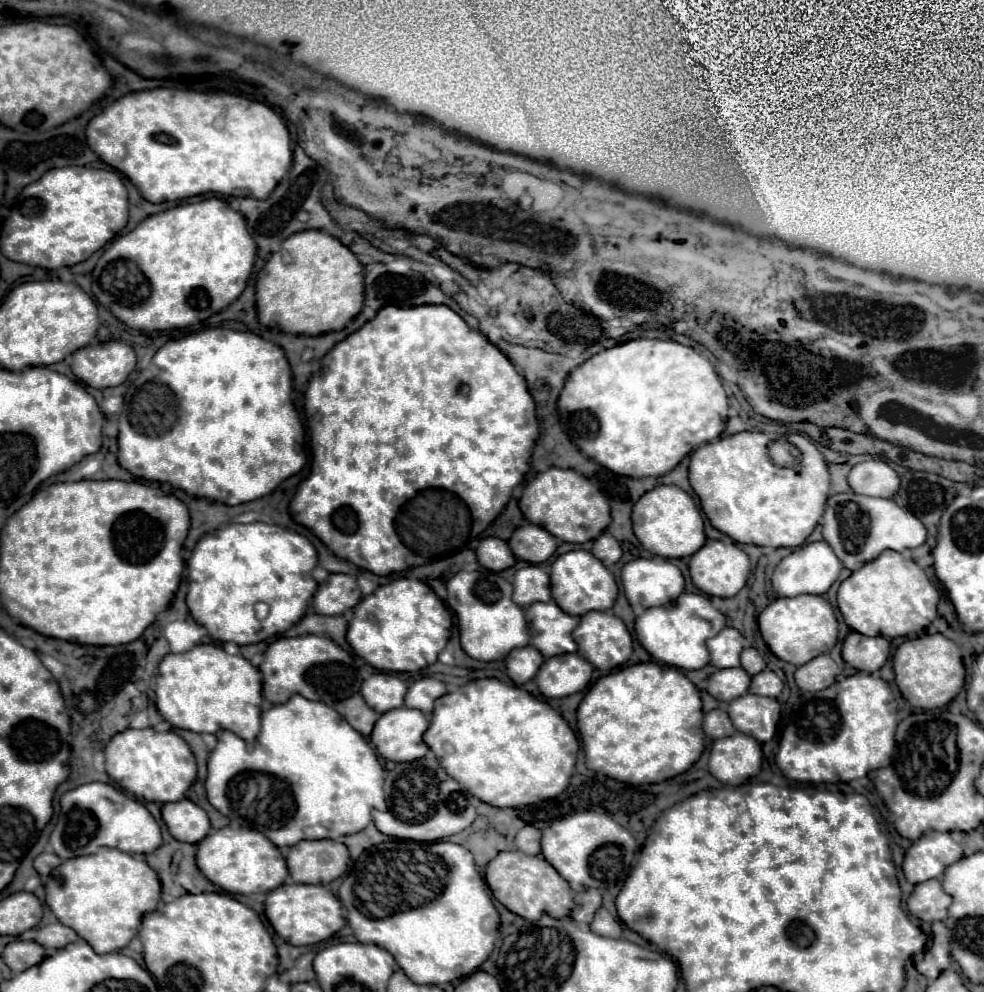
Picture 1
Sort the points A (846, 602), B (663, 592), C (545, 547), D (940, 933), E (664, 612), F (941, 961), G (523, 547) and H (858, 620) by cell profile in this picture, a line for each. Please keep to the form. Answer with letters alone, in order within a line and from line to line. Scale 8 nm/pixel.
A H
B
C G
D F
E

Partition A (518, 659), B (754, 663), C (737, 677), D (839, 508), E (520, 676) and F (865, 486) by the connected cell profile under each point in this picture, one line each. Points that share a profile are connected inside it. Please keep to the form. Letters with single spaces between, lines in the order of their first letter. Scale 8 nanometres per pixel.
A E
B
C
D
F

